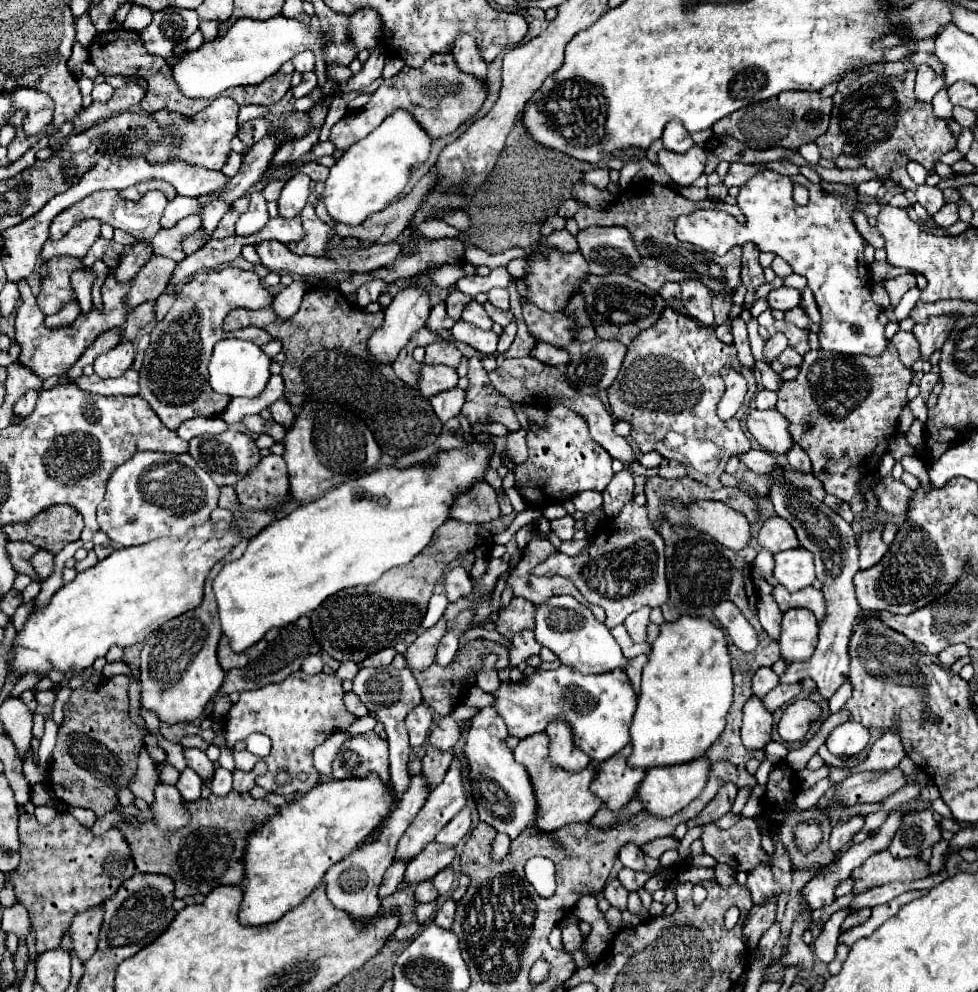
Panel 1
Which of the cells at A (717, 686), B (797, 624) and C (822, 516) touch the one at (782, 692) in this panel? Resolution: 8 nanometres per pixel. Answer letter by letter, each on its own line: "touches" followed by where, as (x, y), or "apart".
A: apart
B: apart
C: touches (790, 682)

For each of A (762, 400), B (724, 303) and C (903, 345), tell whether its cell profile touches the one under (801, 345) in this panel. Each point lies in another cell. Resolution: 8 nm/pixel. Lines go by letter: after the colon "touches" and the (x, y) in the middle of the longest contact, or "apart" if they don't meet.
A: apart
B: apart
C: apart

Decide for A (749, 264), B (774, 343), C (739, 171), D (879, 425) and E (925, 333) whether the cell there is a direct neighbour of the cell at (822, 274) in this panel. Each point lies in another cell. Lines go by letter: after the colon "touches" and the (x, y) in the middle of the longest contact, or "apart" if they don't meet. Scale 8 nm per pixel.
A: touches (752, 244)
B: apart
C: touches (752, 177)
D: touches (854, 355)
E: apart

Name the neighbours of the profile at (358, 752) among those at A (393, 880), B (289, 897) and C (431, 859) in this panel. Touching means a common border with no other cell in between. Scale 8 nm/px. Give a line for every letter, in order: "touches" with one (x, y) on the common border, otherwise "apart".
A: apart
B: touches (362, 778)
C: apart

